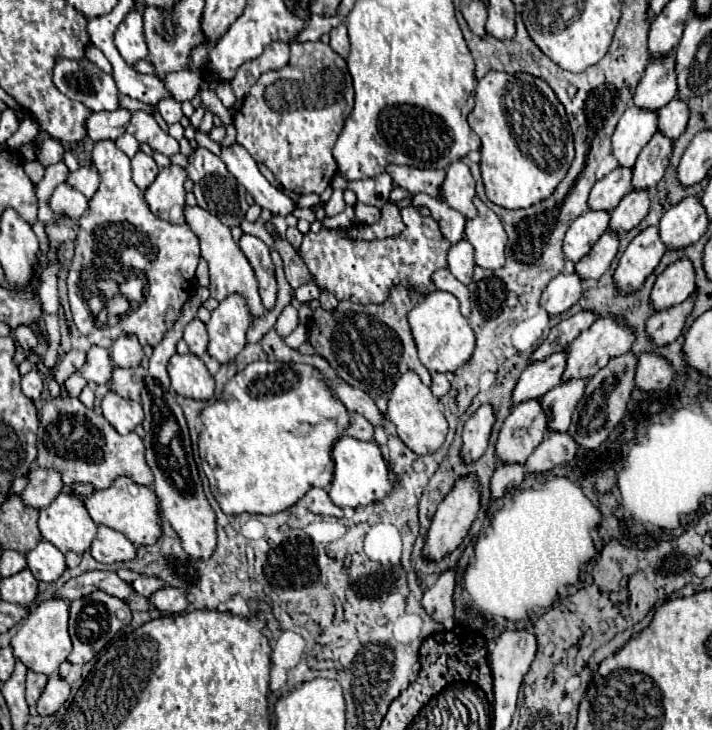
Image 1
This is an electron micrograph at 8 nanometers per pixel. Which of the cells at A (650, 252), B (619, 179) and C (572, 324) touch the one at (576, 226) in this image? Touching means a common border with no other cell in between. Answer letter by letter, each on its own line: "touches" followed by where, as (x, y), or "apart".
A: apart
B: touches (600, 208)
C: apart

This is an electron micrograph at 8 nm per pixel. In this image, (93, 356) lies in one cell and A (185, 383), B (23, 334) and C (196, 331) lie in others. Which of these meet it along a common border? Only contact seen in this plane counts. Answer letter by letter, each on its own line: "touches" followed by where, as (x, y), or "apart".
A: apart
B: apart
C: apart

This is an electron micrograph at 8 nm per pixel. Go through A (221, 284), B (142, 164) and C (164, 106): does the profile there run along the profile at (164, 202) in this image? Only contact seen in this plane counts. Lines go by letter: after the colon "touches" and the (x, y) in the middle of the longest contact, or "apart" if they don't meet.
A: touches (184, 214)
B: touches (154, 178)
C: apart

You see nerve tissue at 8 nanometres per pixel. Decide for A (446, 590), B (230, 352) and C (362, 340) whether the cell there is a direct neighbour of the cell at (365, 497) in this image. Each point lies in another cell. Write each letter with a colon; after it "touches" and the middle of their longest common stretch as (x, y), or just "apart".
A: apart
B: apart
C: apart

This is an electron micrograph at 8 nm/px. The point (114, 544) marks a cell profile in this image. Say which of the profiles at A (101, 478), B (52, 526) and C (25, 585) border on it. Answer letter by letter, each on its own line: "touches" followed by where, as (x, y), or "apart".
A: apart
B: touches (94, 537)
C: apart

